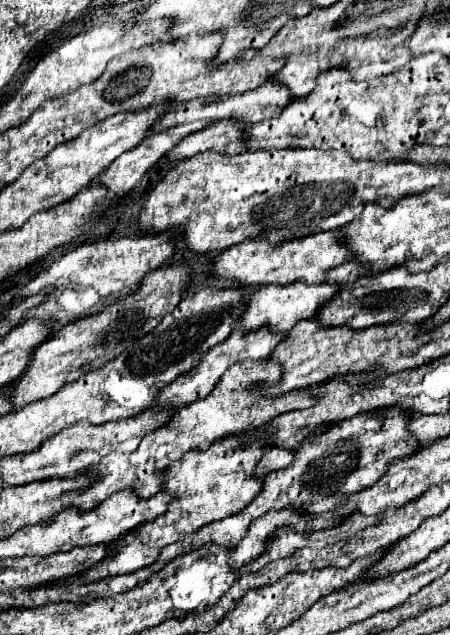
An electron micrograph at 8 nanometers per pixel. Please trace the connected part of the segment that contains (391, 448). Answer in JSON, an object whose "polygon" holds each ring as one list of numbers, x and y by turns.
{"polygon":[[390,406,390,408,384,408,380,412,374,412,372,416,358,414,350,420,340,422,340,424,328,426,328,428,324,428,320,438,316,438,312,442,304,442,296,450,292,466,266,474,266,482,262,488,264,492,260,492,248,508,244,508,240,514,228,516,224,520,210,522,206,528,200,528,196,534,186,536,182,542,166,546,162,550,160,558,152,566,126,575,107,577,99,583,74,586,72,589,52,584,41,584,31,592,29,587,23,587,19,590,27,591,21,591,24,604,20,608,38,608,38,606,44,606,44,602,48,604,70,601,76,596,83,598,98,589,102,590,106,584,109,590,98,592,96,598,100,598,100,596,112,597,120,592,128,591,136,585,148,581,152,574,162,570,168,562,172,562,182,552,196,550,198,546,204,546,204,544,218,544,218,546,228,546,228,548,238,546,238,542,246,536,248,528,256,516,266,514,268,510,280,510,280,506,282,508,294,506,294,510,306,510,310,514,322,514,324,510,334,510,334,506,342,506,342,502,346,502,348,496,352,496,364,488,374,486,378,482,378,478,382,478,382,474,386,472,386,466,390,462,394,462,398,458,410,458,418,452,418,446,414,446,414,438,410,438,410,434,406,434,406,422,410,422,410,414,406,412,406,408]]}

